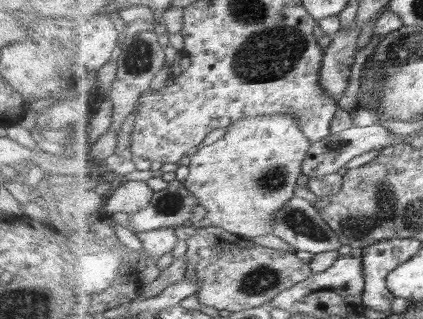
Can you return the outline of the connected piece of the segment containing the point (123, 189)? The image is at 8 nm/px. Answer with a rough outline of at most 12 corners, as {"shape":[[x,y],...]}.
{"shape":[[127,181],[105,202],[108,216],[129,216],[151,205],[146,182]]}

